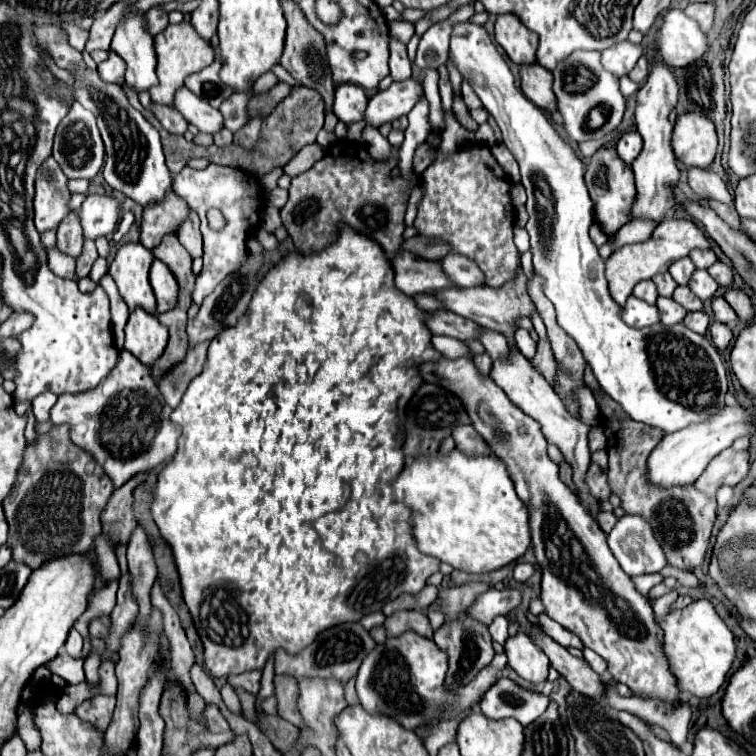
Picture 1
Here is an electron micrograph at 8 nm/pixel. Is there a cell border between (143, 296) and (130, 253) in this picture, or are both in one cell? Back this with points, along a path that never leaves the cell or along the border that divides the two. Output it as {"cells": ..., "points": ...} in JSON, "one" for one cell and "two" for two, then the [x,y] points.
{"cells":"one","points":[[137,287],[139,276]]}

